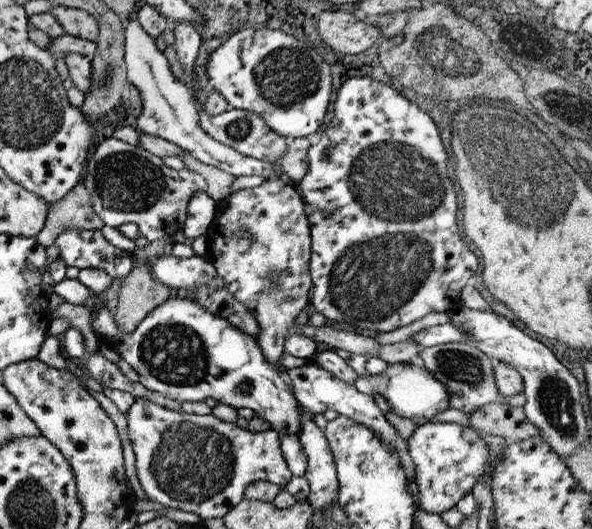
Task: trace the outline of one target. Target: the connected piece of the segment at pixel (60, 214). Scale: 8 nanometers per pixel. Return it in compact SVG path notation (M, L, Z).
M77 183L65 193L65 196L62 196L52 204L50 211L46 214L44 225L34 237L40 245L47 247L54 244L54 240L66 228L80 228L81 230L95 230L99 232L103 225L103 221L93 212L87 189L81 183Z

